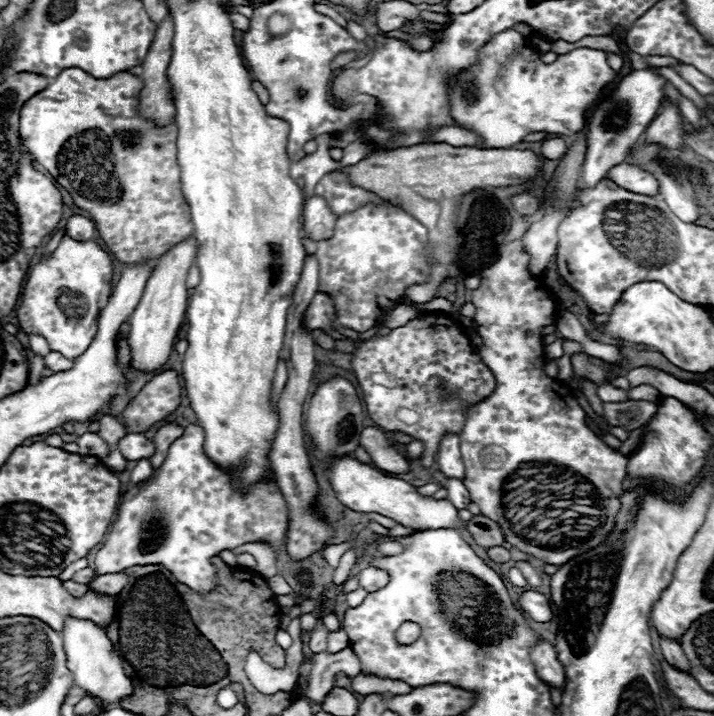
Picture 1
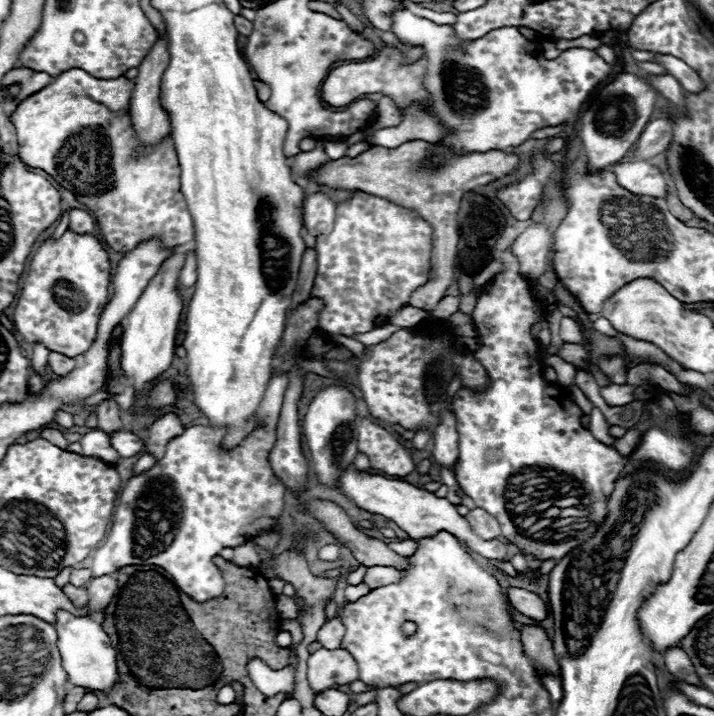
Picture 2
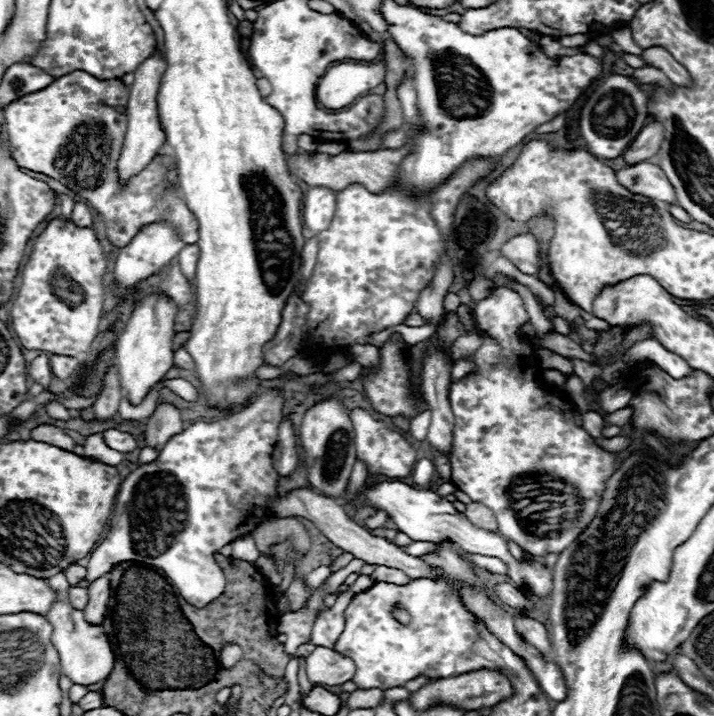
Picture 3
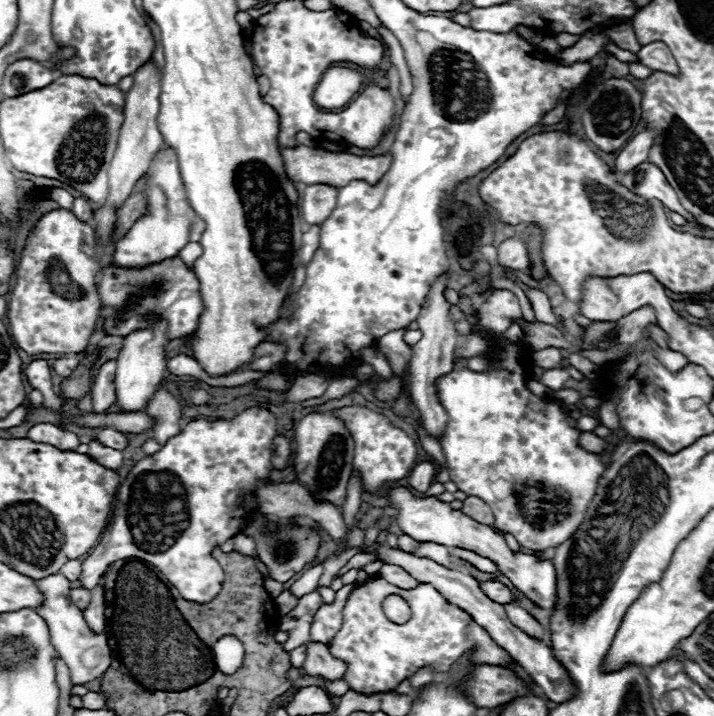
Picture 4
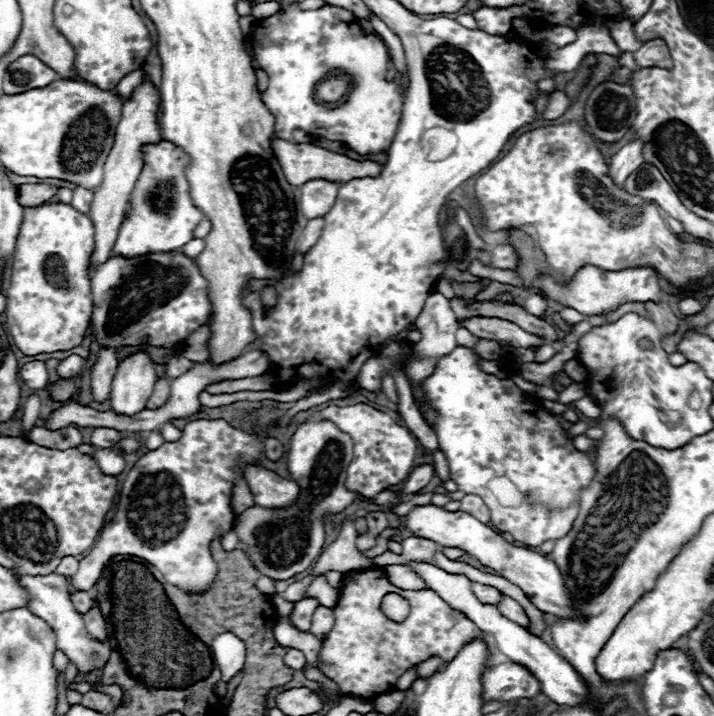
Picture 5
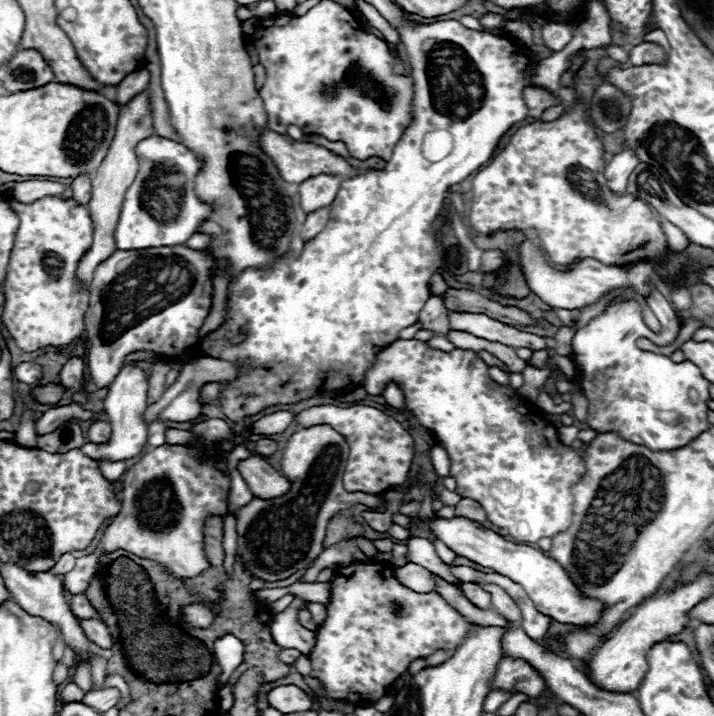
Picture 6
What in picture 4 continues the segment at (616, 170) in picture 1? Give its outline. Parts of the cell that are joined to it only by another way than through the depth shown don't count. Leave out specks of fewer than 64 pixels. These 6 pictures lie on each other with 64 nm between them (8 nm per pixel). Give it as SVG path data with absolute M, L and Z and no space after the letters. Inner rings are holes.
M644 162L644 164L640 164L638 168L622 174L618 180L620 180L620 184L626 186L630 192L634 192L634 194L638 194L638 196L642 196L642 198L646 198L646 200L656 198L656 200L660 200L666 208L670 208L670 210L686 216L688 222L696 222L696 220L682 208L682 204L678 202L676 192L670 188L668 180L664 178L664 174L662 174L662 170L660 170L658 166L654 166L654 164L650 164L650 162Z

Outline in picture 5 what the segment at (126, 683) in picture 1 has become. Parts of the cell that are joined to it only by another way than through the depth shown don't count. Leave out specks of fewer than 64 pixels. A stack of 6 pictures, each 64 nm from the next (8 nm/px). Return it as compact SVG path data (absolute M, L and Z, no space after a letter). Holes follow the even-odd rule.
M48 574L48 576L22 576L20 580L30 592L30 604L28 604L30 612L34 612L38 618L48 622L48 626L56 634L56 648L62 650L72 664L76 664L78 676L84 678L88 674L102 672L106 662L108 662L108 658L110 658L110 646L106 642L100 642L100 640L92 638L86 632L82 614L76 612L76 608L70 602L68 578L60 576L60 574Z

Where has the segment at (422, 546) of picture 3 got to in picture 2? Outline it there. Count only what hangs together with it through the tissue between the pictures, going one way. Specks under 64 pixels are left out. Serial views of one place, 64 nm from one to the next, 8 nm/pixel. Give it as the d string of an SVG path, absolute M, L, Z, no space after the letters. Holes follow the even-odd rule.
M402 540L402 542L390 542L388 544L390 550L394 550L400 556L410 556L416 550L416 542L414 540Z

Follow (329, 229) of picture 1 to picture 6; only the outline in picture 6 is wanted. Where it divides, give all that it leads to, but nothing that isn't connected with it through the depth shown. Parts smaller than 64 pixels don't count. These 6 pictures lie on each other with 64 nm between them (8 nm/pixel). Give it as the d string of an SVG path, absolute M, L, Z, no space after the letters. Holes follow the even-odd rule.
M328 174L312 176L312 178L304 180L298 186L302 210L306 214L310 214L314 210L330 206L334 202L334 198L336 198L336 192L338 192L342 180L344 180L342 176L328 176Z

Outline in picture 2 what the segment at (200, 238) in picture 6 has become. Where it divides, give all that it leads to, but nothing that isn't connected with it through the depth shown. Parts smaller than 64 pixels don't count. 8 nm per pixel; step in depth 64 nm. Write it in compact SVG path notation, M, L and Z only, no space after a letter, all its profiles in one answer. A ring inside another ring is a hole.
M188 252L186 264L184 264L184 268L182 268L180 282L182 282L184 288L190 288L190 286L196 284L196 280L198 280L198 274L196 274L196 256L194 256L194 252Z

